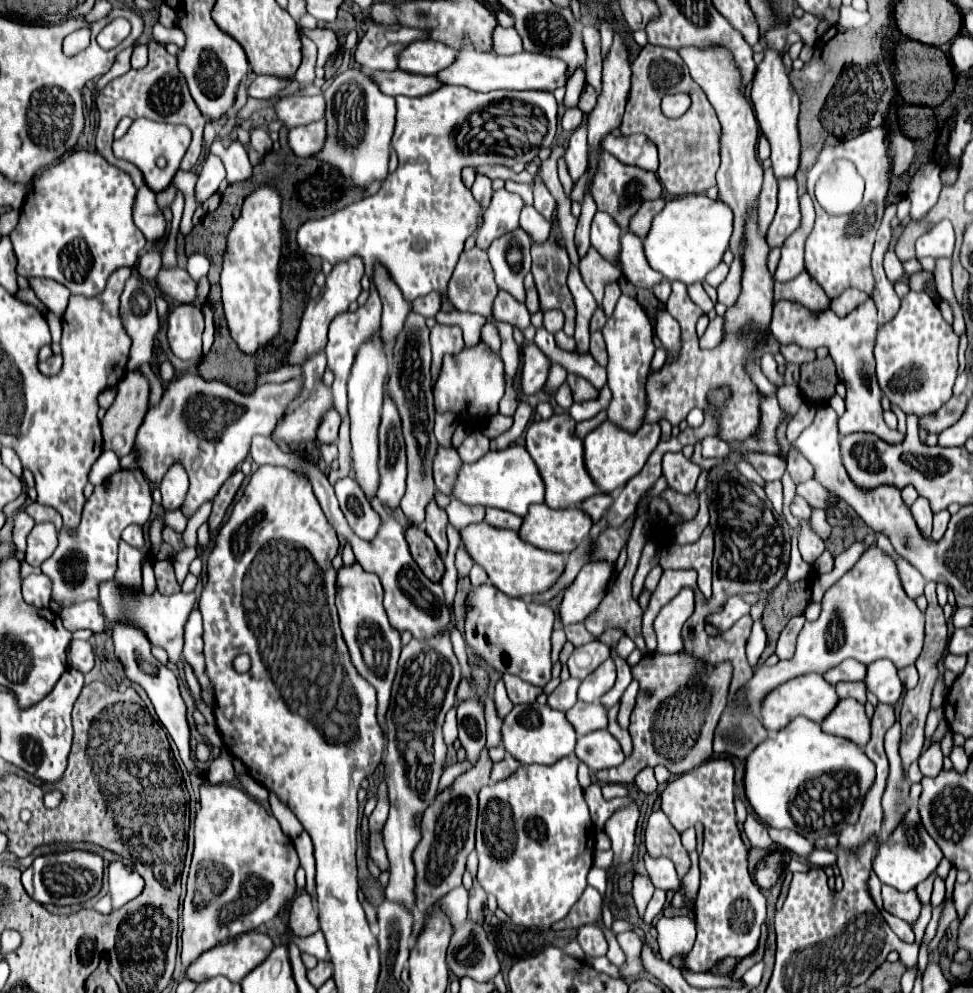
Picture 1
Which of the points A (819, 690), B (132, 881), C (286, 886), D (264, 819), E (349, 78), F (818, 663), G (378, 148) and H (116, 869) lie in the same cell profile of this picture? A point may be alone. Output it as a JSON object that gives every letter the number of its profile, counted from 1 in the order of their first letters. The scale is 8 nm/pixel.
{"A":1,"B":2,"C":3,"D":3,"E":4,"F":5,"G":4,"H":2}

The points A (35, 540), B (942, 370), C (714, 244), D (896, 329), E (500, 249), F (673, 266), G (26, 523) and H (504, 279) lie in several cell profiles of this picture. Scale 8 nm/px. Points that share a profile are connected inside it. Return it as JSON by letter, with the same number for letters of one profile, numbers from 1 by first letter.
{"A":1,"B":2,"C":3,"D":2,"E":4,"F":3,"G":5,"H":4}

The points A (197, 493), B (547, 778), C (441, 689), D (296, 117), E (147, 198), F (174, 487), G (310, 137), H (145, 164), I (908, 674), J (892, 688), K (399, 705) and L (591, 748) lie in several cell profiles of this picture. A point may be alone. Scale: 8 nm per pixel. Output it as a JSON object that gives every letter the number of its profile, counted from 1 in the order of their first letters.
{"A":1,"B":2,"C":3,"D":4,"E":5,"F":6,"G":7,"H":8,"I":9,"J":10,"K":3,"L":11}

